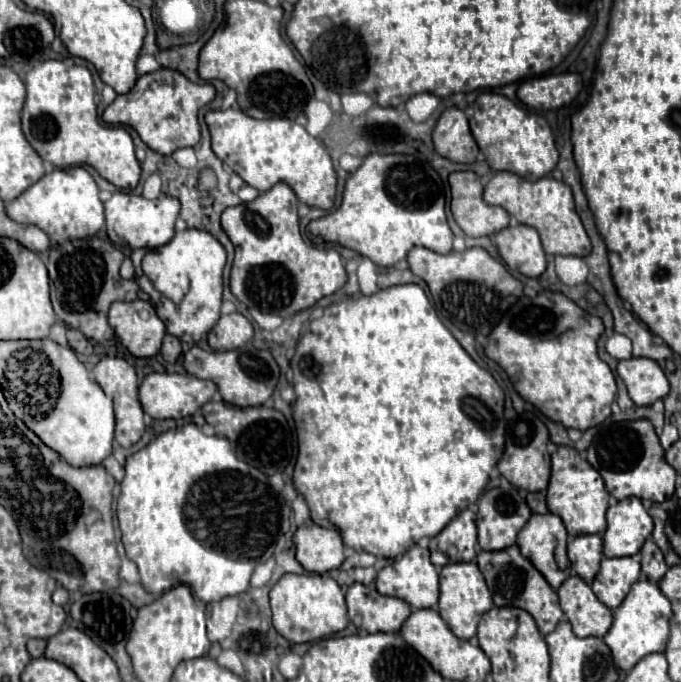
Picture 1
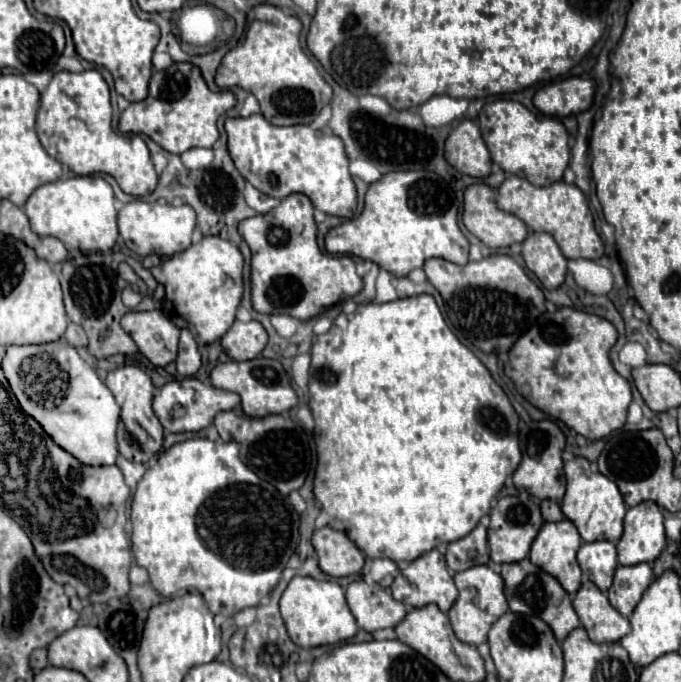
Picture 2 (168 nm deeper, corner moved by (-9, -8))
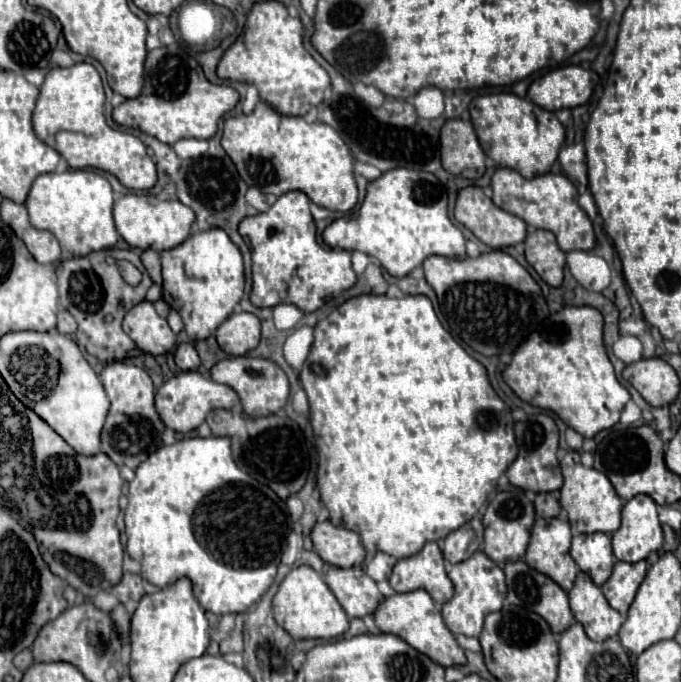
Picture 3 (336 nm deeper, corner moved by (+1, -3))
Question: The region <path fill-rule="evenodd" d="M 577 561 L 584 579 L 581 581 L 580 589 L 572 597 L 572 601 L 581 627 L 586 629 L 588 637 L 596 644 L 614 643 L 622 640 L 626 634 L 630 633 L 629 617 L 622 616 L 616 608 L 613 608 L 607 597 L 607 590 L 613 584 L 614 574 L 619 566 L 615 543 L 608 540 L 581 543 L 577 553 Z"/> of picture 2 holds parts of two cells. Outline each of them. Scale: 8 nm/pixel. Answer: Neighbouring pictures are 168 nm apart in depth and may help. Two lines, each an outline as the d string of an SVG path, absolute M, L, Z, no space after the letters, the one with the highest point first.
M608 540L581 543L577 561L584 578L590 579L600 591L607 593L619 566L615 543Z
M590 579L581 581L580 589L572 597L574 611L581 627L596 644L614 643L630 633L629 617L622 616L610 605L607 593L596 587Z

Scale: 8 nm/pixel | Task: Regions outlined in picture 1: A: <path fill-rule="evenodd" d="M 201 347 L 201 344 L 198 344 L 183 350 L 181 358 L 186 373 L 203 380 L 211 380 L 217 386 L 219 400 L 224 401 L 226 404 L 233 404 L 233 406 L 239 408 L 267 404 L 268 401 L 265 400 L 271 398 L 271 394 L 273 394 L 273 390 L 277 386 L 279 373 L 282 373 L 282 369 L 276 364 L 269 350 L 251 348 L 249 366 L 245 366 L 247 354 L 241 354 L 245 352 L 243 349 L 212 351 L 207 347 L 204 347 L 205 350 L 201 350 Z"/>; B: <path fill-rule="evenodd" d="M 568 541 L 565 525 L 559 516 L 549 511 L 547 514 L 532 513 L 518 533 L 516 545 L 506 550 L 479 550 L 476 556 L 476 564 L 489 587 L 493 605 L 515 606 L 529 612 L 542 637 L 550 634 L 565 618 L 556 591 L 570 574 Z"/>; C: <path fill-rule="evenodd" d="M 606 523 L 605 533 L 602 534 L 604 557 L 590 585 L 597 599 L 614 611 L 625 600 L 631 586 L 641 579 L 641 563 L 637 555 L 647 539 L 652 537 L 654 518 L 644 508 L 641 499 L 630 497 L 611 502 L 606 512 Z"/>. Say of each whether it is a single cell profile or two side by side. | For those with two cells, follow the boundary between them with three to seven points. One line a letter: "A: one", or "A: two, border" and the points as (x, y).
A: one
B: two, border (515, 545), (535, 567), (556, 590)
C: two, border (636, 556), (633, 554), (604, 557)

